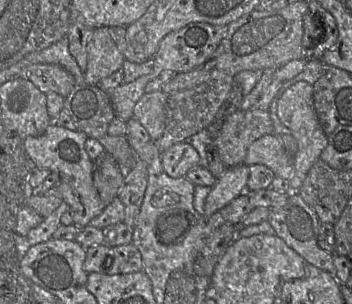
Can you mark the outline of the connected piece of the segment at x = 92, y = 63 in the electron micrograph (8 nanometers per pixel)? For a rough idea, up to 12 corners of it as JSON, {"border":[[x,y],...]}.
{"border":[[108,27],[87,43],[84,82],[97,85],[125,58]]}

